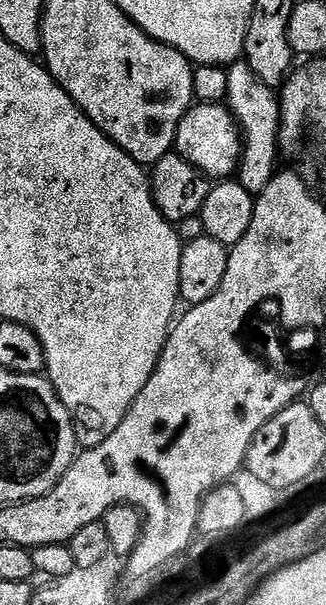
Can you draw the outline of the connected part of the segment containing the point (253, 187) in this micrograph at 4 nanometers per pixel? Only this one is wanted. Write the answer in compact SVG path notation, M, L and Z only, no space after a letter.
M243 59L234 61L226 70L227 95L226 106L237 119L242 133L241 161L238 165L237 180L240 185L256 197L267 187L277 172L277 151L281 149L280 128L281 110L274 88L263 83L247 62Z

